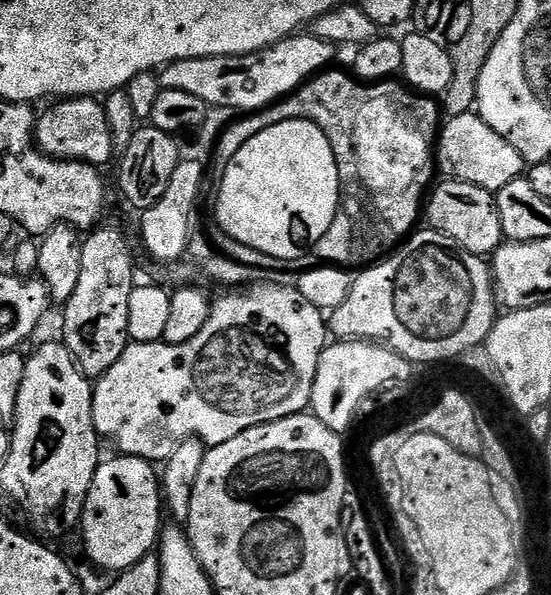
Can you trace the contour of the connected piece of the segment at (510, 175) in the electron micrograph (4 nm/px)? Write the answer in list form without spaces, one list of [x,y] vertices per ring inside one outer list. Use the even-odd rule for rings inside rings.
[[[479,112],[463,113],[457,117],[447,118],[443,122],[444,130],[440,133],[440,142],[434,145],[434,161],[444,172],[445,178],[465,181],[474,187],[482,187],[487,193],[495,194],[506,183],[510,183],[525,172],[526,163],[498,131],[494,131],[480,118]]]

